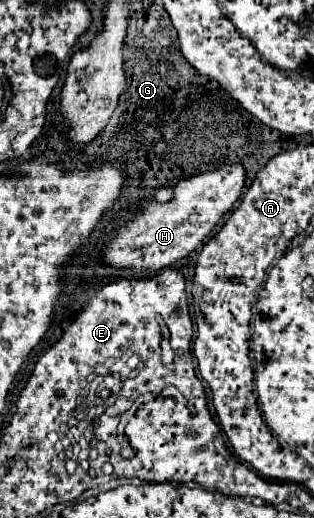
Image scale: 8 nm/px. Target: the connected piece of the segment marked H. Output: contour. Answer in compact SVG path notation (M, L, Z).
M226 165L218 171L208 171L178 181L170 201L146 203L134 221L114 233L114 239L106 245L106 263L114 267L132 267L138 271L158 271L186 257L208 237L222 215L232 209L234 201L240 197L244 179L246 175L242 165Z

